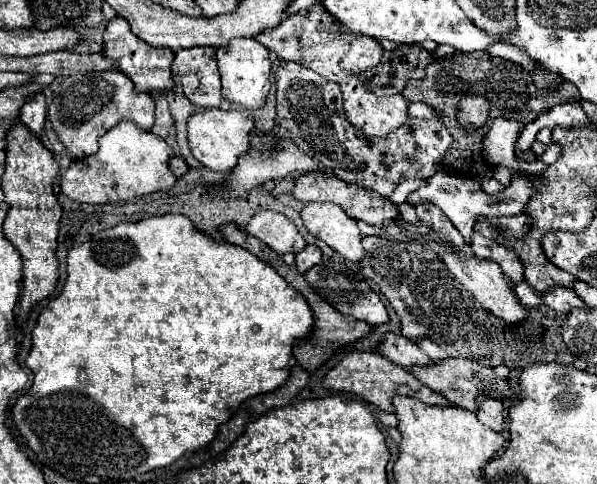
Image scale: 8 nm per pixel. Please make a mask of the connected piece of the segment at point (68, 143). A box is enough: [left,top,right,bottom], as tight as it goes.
[47,68,155,160]

